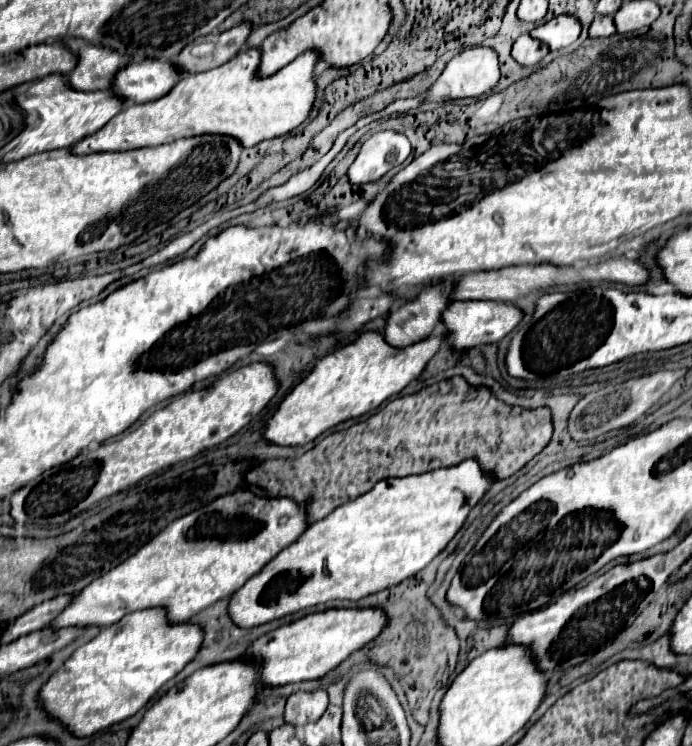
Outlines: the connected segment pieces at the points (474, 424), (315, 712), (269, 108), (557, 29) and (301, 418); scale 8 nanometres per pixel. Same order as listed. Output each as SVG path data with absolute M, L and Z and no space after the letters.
M454 376L450 380L440 380L422 392L396 398L372 414L368 420L354 424L344 432L336 432L326 436L312 450L292 460L268 460L260 466L252 468L244 476L244 486L256 494L266 498L290 496L296 504L306 504L306 516L310 516L310 524L328 516L340 504L358 498L368 492L378 480L386 476L410 476L422 474L436 468L448 468L460 464L462 460L474 458L482 466L484 472L494 474L494 480L504 480L524 468L536 454L552 438L552 422L548 408L524 410L518 406L508 406L500 402L488 388L472 388L466 384L462 376Z
M314 690L314 692L296 692L290 694L286 700L284 710L284 722L294 726L304 726L308 722L316 722L324 710L328 708L328 694L326 690Z
M246 50L238 52L232 60L214 70L184 74L178 84L166 92L166 96L146 104L128 104L126 112L118 112L110 124L100 128L94 136L86 136L74 144L70 152L76 156L94 152L126 152L202 134L234 136L234 140L244 148L250 148L262 140L282 136L300 126L312 110L316 92L314 66L318 62L318 54L308 50L270 78L256 76L258 62L260 52Z
M562 14L562 16L548 20L546 24L536 26L530 32L530 36L546 42L550 46L550 50L560 50L560 48L574 44L580 36L580 30L582 30L582 24L580 24L578 16Z
M362 332L352 344L324 356L316 368L282 400L266 422L262 438L278 446L304 446L326 430L376 410L384 400L396 396L420 376L428 360L438 352L446 336L426 338L408 348L392 348L378 332Z

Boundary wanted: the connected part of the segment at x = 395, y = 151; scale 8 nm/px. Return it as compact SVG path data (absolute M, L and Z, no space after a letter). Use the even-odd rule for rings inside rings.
M394 130L376 132L370 140L366 140L348 168L350 184L366 184L382 178L392 168L404 164L410 156L410 142L404 134Z

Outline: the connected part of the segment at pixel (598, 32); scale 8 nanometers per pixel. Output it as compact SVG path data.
M596 16L592 26L590 26L590 38L600 38L600 36L612 36L616 34L614 18L612 16Z

